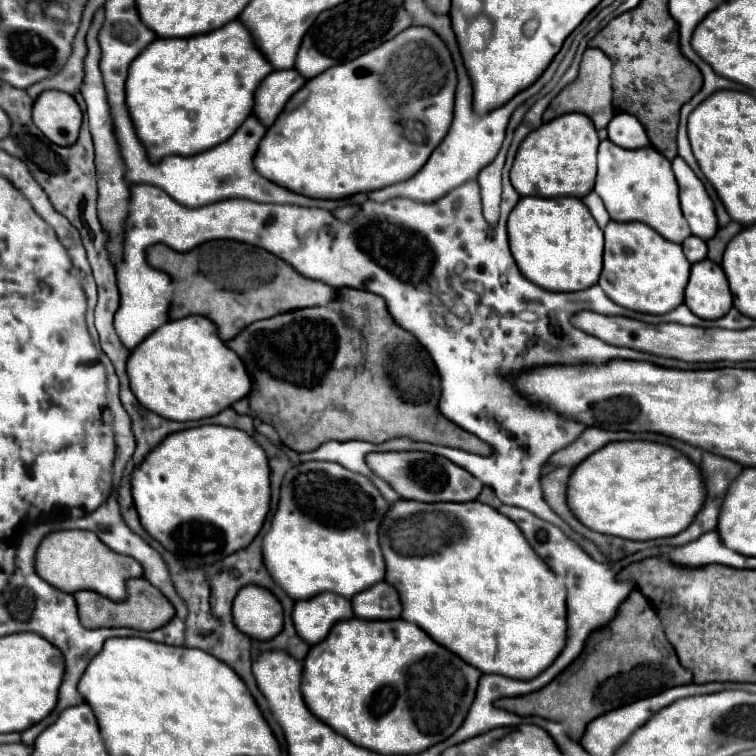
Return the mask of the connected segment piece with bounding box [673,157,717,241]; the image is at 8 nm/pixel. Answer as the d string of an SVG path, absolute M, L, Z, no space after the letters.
M681 157L673 159L673 173L679 183L681 209L693 235L705 241L711 239L717 233L717 217L715 217L713 201L709 199L703 183Z

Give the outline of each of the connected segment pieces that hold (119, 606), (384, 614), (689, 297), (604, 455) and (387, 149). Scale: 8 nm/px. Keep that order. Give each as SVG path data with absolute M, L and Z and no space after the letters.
M141 577L139 579L129 579L127 593L129 593L129 597L125 601L111 601L111 599L99 595L95 591L75 593L81 623L89 629L97 629L97 627L133 627L133 629L139 629L139 631L155 631L155 629L161 629L163 625L167 625L173 619L175 607L147 579L141 579Z
M379 581L353 597L353 611L359 619L399 619L401 609L399 593L387 581Z
M703 259L691 267L691 277L685 287L685 305L701 319L719 319L733 307L727 277L711 259Z
M615 441L581 461L567 489L567 503L593 531L633 541L685 531L707 497L701 469L681 451L653 441Z
M409 27L397 39L309 79L269 127L255 155L255 167L265 179L317 199L343 199L407 181L447 135L453 121L455 89L457 71L447 43L429 27Z

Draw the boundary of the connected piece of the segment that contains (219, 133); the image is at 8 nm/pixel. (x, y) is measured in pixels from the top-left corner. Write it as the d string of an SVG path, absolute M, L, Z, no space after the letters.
M231 21L217 31L187 39L155 39L129 67L127 103L139 139L149 159L159 161L163 155L193 155L227 141L237 127L253 113L255 91L273 71L265 55L255 45L249 29L239 21Z

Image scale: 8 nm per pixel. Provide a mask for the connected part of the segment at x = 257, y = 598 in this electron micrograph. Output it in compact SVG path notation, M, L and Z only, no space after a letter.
M245 585L233 601L233 617L239 631L267 641L283 629L283 607L279 599L261 585Z

